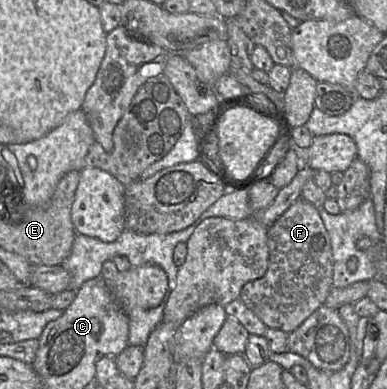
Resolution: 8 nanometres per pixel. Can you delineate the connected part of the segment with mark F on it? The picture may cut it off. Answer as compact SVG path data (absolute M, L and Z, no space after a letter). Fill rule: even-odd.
M298 199L268 228L268 268L262 278L247 282L239 298L268 328L286 333L296 330L324 303L333 287L333 255L329 233L316 206Z

